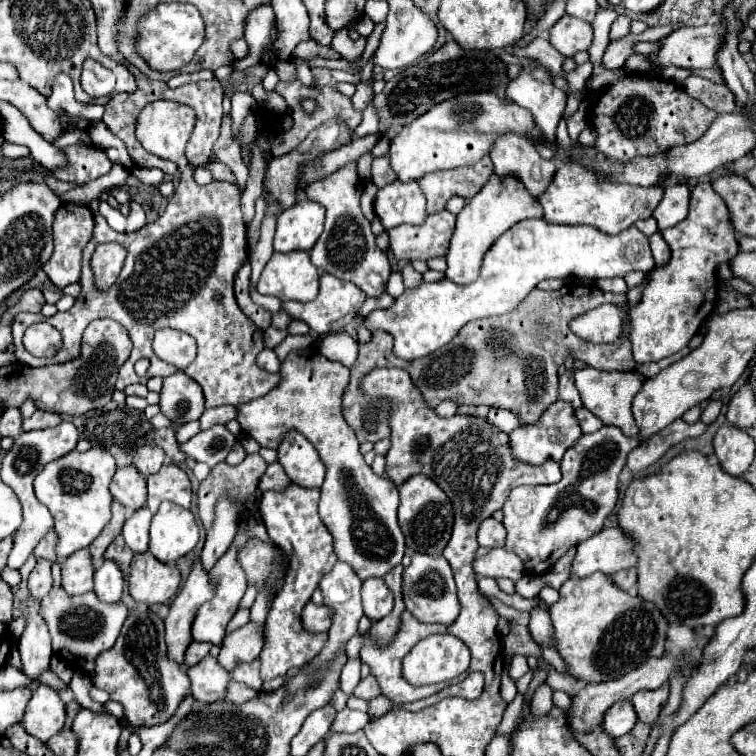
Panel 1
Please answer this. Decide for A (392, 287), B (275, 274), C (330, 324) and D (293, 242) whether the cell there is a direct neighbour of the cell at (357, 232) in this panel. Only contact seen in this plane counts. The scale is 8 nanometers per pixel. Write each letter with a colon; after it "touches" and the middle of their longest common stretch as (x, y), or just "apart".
A: touches (387, 280)
B: touches (313, 263)
C: touches (346, 281)
D: touches (324, 216)

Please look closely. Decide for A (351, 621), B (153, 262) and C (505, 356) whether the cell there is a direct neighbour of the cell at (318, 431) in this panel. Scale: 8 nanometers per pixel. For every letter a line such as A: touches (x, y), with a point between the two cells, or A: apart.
A: touches (351, 568)
B: touches (265, 394)
C: touches (342, 411)

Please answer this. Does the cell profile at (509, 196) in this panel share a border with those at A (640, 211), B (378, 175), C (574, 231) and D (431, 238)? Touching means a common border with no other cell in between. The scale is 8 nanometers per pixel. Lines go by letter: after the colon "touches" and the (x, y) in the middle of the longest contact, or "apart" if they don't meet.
A: touches (541, 206)
B: apart
C: touches (487, 250)
D: touches (451, 236)

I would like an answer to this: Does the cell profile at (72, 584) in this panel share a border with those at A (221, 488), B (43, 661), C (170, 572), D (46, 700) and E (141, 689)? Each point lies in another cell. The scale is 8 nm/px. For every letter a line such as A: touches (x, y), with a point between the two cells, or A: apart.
A: apart
B: apart
C: apart
D: apart
E: apart

